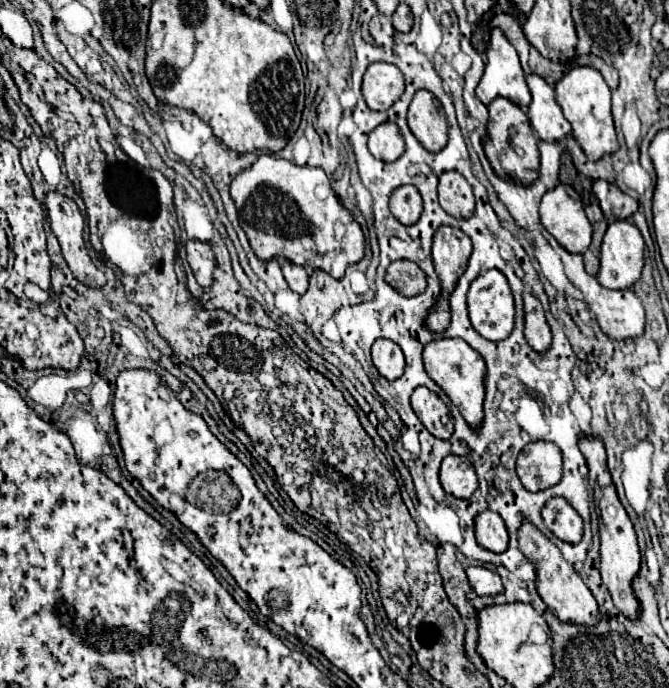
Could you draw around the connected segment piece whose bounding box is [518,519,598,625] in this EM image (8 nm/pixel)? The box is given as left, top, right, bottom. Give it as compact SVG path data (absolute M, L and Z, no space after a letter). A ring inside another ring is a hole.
M524 519L520 529L518 529L518 547L532 561L532 565L536 567L536 589L538 589L538 595L542 597L542 601L548 605L548 609L560 621L594 625L596 615L598 615L598 605L596 605L594 595L584 585L582 577L574 571L574 567L564 561L558 547L536 525L528 523L528 519Z

